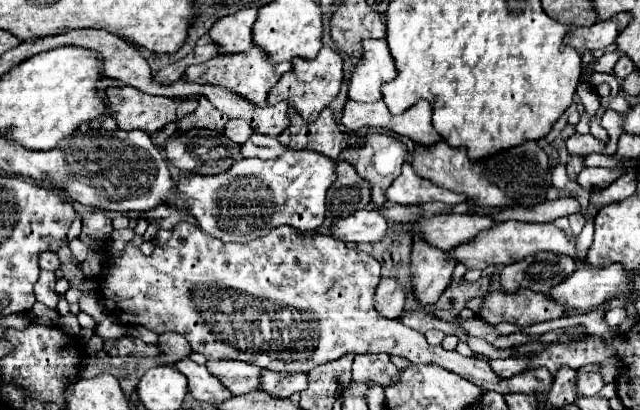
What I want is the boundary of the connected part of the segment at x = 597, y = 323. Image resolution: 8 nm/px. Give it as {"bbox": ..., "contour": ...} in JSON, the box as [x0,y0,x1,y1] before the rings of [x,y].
{"bbox":[524,303,616,339],"contour":[[[607,303],[600,305],[597,309],[584,314],[575,314],[572,316],[561,317],[524,328],[528,335],[542,335],[548,331],[559,328],[565,328],[576,325],[584,325],[586,330],[592,337],[600,337],[600,339],[614,339],[616,335],[608,333],[608,325],[604,320],[604,314],[607,310]]]}

